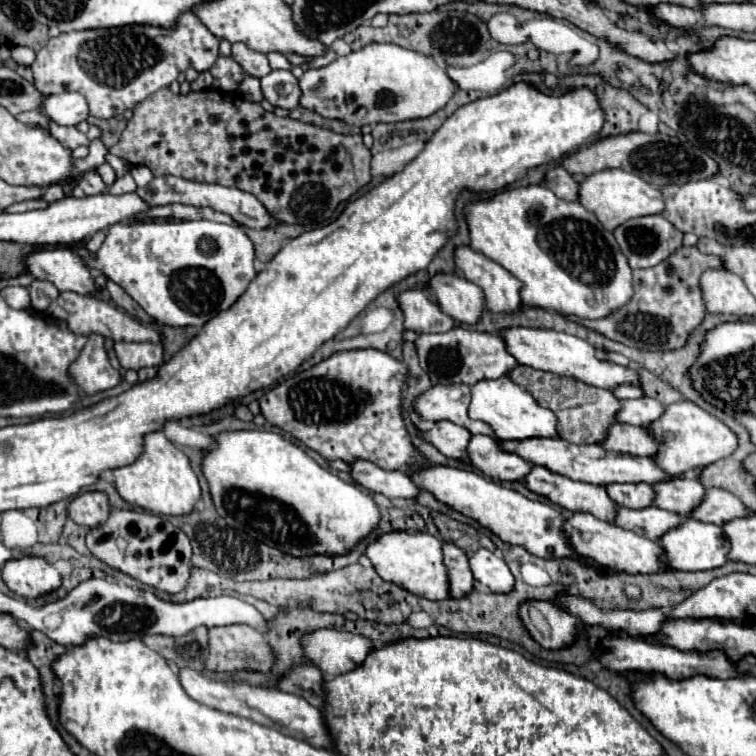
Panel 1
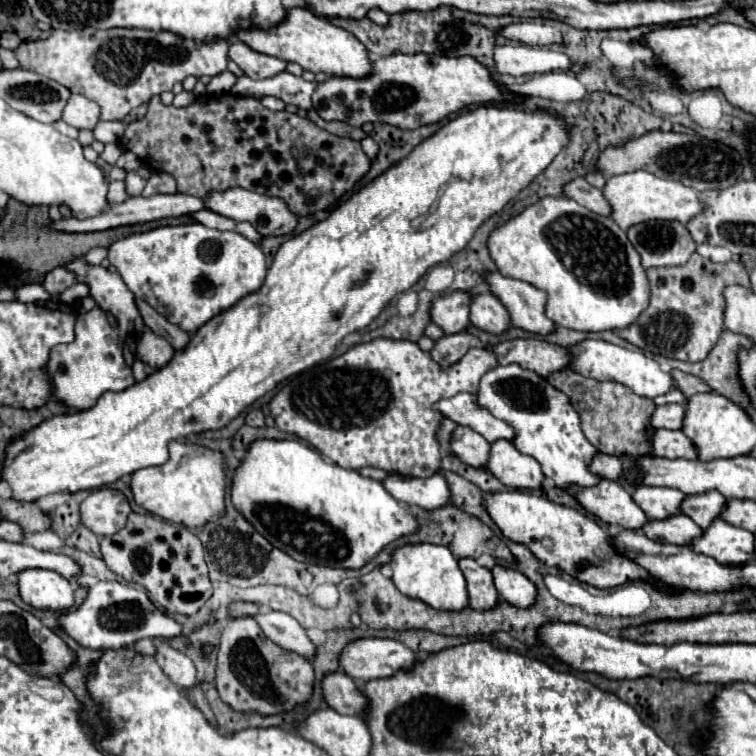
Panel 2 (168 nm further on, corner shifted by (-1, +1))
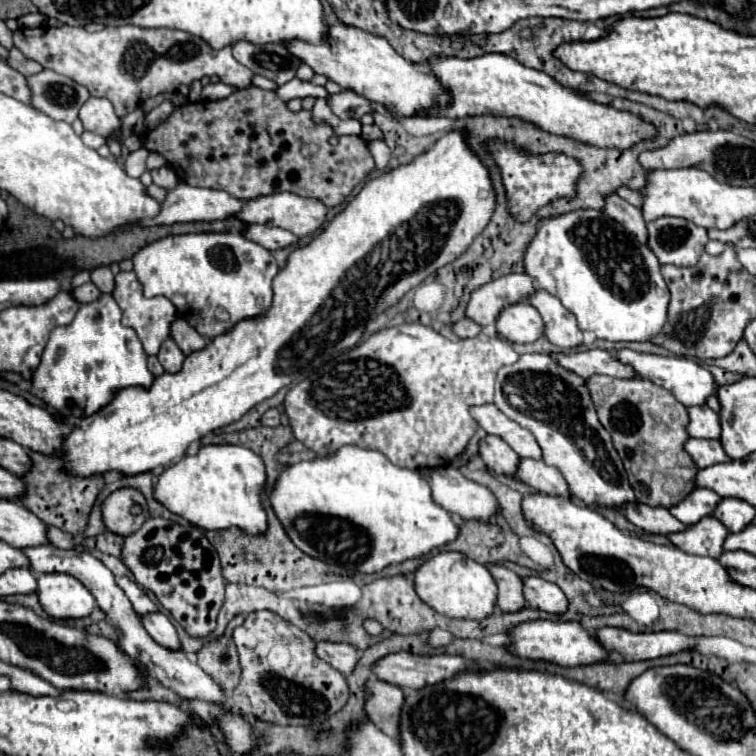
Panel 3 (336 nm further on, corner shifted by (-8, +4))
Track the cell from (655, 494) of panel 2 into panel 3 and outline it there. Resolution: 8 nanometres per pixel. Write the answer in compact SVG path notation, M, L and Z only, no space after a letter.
M695 488L683 500L669 506L669 512L685 526L691 526L697 520L701 520L703 516L711 516L711 512L719 500L721 498L715 492L711 492L707 488Z

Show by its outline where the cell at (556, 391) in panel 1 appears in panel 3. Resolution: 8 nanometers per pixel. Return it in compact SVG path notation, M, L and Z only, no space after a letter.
M595 374L587 378L587 388L591 392L591 400L599 414L599 422L611 434L615 450L619 452L623 460L635 498L639 502L645 502L651 506L665 506L665 508L685 498L693 490L693 478L697 472L697 466L683 450L683 442L689 438L689 434L685 432L685 426L689 422L685 406L679 404L665 388L659 388L647 380L619 380L619 378Z

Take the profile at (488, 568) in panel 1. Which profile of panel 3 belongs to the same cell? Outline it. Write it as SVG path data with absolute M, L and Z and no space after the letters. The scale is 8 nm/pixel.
M539 576L523 578L523 596L527 606L543 610L543 612L561 614L567 610L567 598L561 592L561 588Z

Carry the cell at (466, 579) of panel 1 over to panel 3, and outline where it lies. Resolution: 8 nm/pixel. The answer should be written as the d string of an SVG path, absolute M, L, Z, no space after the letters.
M489 564L487 570L491 572L495 584L497 584L497 602L495 602L495 608L501 610L501 612L517 612L525 606L525 598L523 598L523 592L521 592L521 578L511 572L509 568L505 566L499 566L499 564Z

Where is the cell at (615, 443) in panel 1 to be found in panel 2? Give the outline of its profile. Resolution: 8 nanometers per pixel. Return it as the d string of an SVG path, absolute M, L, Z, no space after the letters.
M658 429L652 435L652 451L656 457L666 459L698 459L696 445L682 431Z

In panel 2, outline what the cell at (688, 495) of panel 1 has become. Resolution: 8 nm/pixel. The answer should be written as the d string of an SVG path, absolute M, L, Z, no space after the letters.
M708 491L704 495L690 495L682 503L682 513L688 515L696 525L708 529L714 519L720 517L722 509L726 507L726 497L718 491Z

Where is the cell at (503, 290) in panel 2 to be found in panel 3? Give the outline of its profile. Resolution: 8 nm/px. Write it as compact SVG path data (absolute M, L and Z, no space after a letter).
M535 290L525 302L541 314L543 334L551 344L559 348L575 348L583 342L583 334L577 328L575 316L563 308L557 296L551 296L547 290Z

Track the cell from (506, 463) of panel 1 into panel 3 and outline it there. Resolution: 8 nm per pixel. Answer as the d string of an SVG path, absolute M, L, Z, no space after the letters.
M519 458L519 468L515 472L515 478L535 488L537 492L543 492L549 496L563 496L563 498L569 496L569 488L561 472L553 466L547 466L543 460Z

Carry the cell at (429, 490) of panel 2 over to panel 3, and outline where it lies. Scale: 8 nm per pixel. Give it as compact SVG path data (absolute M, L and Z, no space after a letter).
M453 466L433 470L431 492L435 504L447 512L459 514L463 520L487 522L499 512L493 492L471 482Z

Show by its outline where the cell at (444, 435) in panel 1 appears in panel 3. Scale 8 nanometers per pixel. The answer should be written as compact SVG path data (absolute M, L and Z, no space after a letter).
M485 436L479 442L479 458L485 462L485 466L495 474L507 474L513 476L517 470L519 456L499 438L499 436Z

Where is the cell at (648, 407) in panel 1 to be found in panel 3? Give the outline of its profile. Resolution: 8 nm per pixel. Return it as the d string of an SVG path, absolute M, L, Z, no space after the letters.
M687 406L689 414L689 424L687 432L693 438L719 438L721 428L719 428L719 416L707 406Z

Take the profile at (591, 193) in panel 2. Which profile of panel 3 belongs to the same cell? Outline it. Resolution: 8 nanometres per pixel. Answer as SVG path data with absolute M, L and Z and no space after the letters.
M611 194L611 196L605 196L603 210L607 216L623 224L639 242L647 242L647 228L645 228L645 220L639 208L631 206L627 200L619 198L617 194Z

